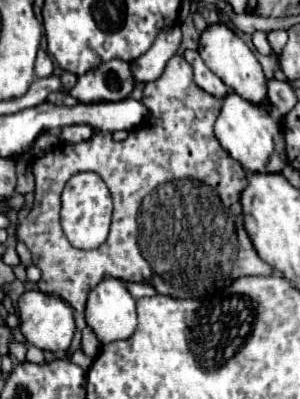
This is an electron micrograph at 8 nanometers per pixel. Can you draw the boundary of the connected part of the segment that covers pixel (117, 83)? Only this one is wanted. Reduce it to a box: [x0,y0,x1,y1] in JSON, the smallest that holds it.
[70,59,136,103]

